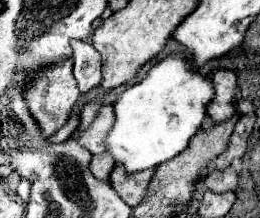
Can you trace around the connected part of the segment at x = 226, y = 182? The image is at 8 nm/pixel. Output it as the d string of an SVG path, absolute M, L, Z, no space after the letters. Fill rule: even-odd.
M213 170L205 178L205 186L211 192L229 192L237 188L237 174L231 170Z

